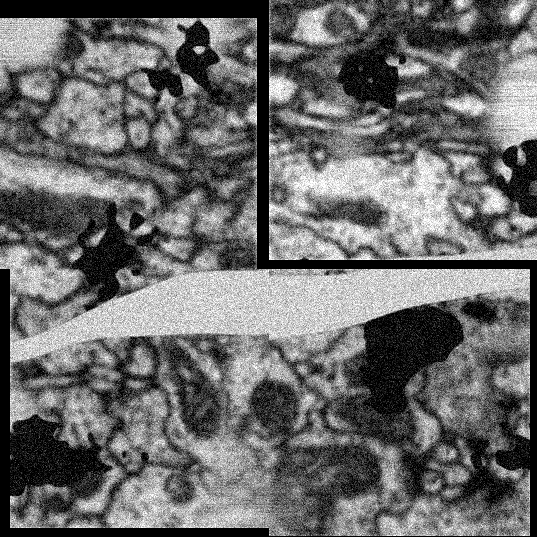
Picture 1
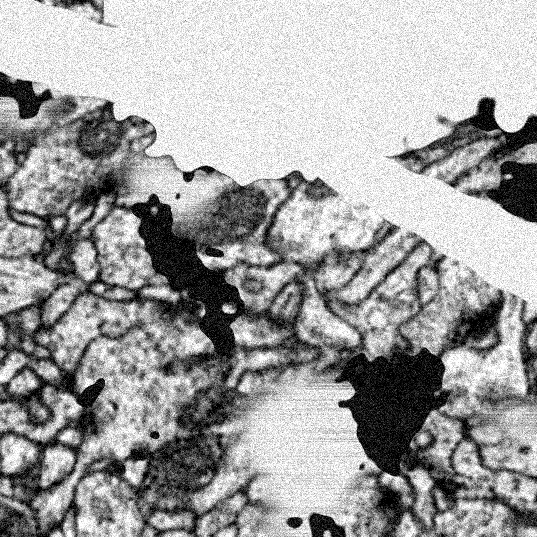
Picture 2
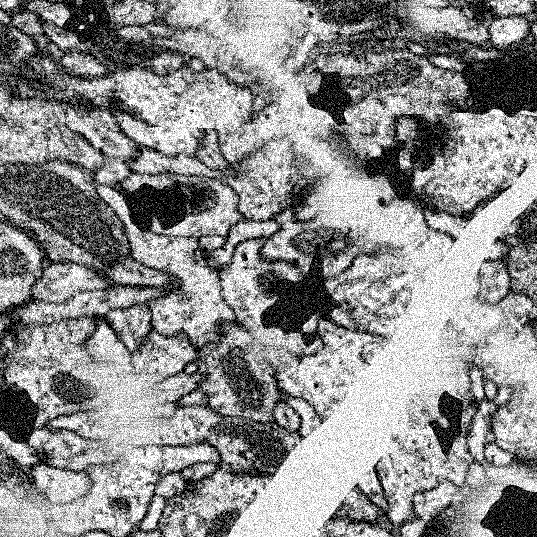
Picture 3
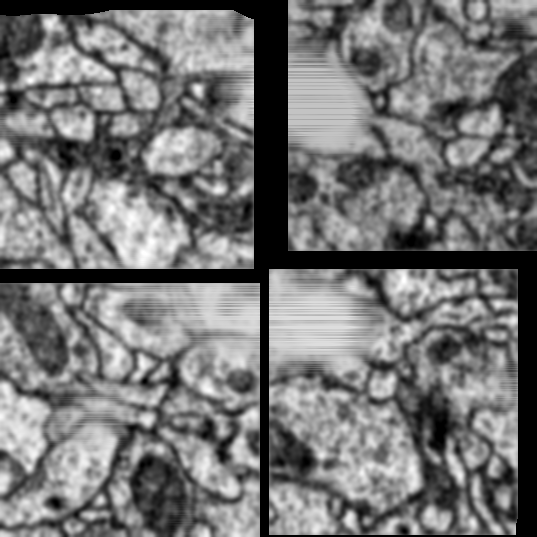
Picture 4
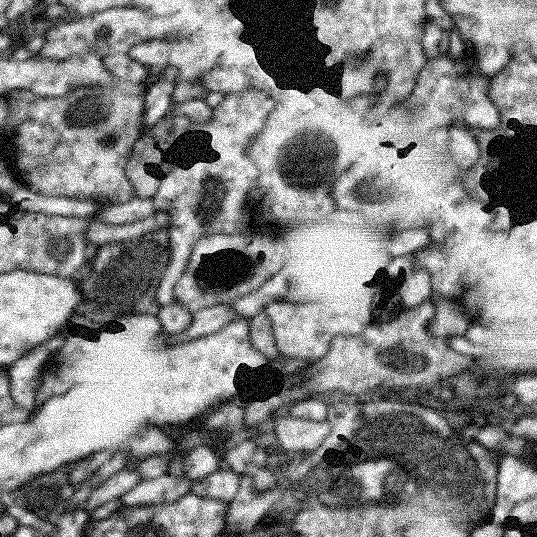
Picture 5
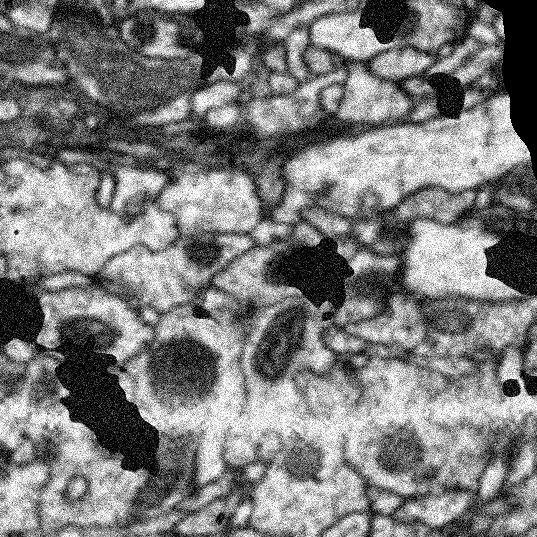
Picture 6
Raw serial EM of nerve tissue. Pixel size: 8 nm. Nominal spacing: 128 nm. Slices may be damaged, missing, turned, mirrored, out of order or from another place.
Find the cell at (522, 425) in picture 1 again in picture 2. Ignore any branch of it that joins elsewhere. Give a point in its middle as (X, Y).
(56, 461)

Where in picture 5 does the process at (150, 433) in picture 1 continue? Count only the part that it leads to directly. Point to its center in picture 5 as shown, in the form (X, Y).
(154, 155)

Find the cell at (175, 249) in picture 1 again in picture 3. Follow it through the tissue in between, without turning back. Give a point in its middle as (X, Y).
(108, 143)

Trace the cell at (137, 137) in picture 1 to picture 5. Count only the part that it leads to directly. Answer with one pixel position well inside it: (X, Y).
(201, 462)

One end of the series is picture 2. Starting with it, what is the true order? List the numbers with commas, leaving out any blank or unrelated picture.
2, 4, 3, 5, 6, 1

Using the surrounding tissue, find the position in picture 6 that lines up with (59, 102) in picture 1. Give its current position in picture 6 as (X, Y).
(404, 74)

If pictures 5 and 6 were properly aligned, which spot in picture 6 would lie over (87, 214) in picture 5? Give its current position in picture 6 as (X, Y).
(409, 352)

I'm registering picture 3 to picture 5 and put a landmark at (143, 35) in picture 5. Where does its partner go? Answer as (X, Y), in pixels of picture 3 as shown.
(147, 447)

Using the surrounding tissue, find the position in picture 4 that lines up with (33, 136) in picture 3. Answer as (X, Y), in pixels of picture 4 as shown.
(7, 230)

